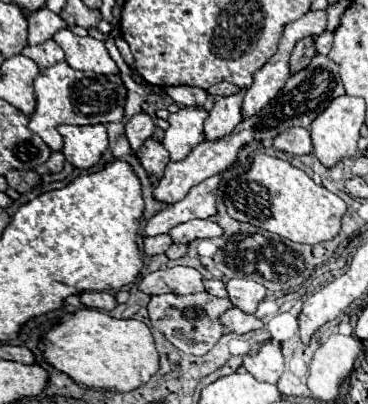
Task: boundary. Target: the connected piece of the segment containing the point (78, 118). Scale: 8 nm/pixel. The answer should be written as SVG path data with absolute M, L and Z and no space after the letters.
M66 61L40 71L34 81L36 91L36 111L30 117L28 129L42 137L42 141L52 151L62 151L64 139L56 131L58 125L98 125L98 123L118 123L124 117L126 87L118 75L110 77L84 77L82 71L74 71Z

